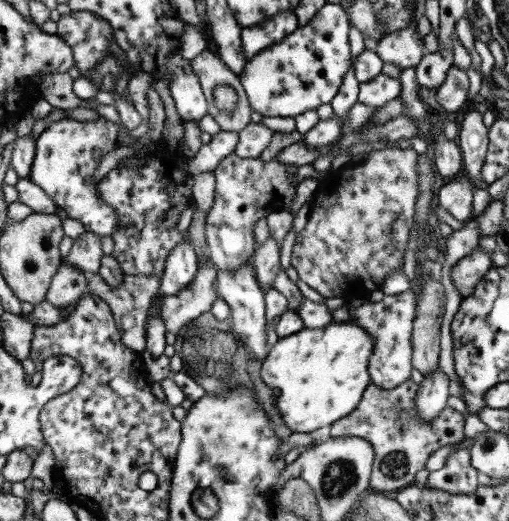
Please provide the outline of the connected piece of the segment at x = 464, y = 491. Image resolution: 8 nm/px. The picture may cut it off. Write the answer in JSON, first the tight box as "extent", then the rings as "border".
{"extent":[426,449,477,495],"border":[[[452,449],[441,469],[428,472],[426,488],[440,489],[455,495],[467,495],[477,488],[477,470],[470,466],[469,451]]]}

